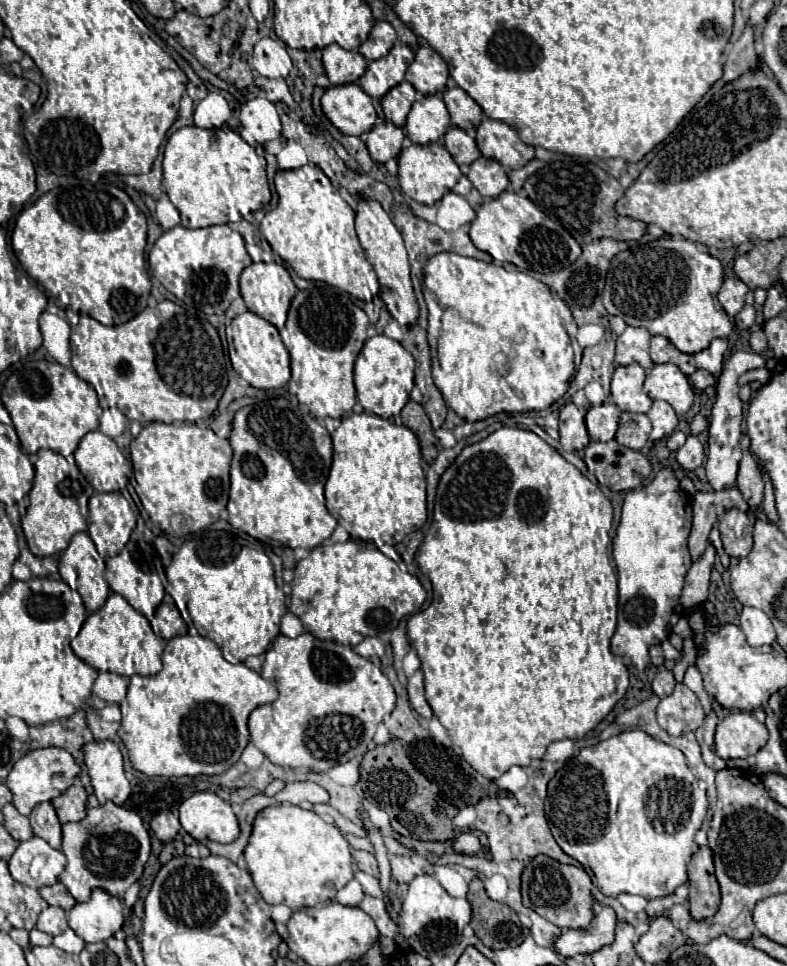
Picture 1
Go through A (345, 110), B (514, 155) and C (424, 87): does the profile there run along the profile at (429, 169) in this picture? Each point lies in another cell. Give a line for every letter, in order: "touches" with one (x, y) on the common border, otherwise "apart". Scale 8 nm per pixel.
A: apart
B: apart
C: apart

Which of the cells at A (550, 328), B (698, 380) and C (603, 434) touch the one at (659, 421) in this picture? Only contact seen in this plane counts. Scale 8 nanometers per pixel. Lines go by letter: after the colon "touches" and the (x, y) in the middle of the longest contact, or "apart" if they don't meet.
A: apart
B: apart
C: apart

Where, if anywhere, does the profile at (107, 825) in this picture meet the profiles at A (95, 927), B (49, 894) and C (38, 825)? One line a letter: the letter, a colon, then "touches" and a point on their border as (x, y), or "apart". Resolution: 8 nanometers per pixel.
A: touches (104, 891)
B: touches (68, 891)
C: touches (61, 836)

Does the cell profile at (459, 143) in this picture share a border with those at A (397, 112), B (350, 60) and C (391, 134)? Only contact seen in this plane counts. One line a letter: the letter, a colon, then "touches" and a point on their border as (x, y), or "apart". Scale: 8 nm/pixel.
A: apart
B: apart
C: apart

